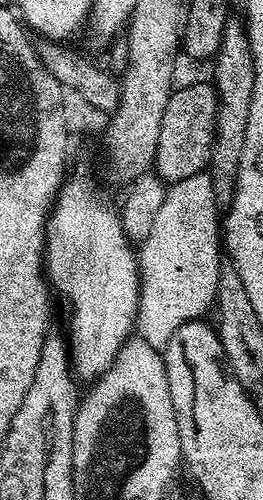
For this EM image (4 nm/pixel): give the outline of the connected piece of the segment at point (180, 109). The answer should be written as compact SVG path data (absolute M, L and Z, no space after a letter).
M211 81L192 82L189 86L177 85L172 91L170 100L166 104L166 112L162 112L162 132L158 132L158 152L154 163L155 173L171 184L184 180L195 173L202 173L209 169L216 135L216 113L218 112L219 96Z

